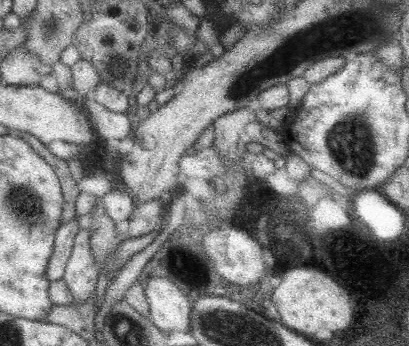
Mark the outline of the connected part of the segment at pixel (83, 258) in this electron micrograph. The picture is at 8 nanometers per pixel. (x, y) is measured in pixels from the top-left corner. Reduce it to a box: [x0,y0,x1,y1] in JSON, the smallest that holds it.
[63,228,98,305]

